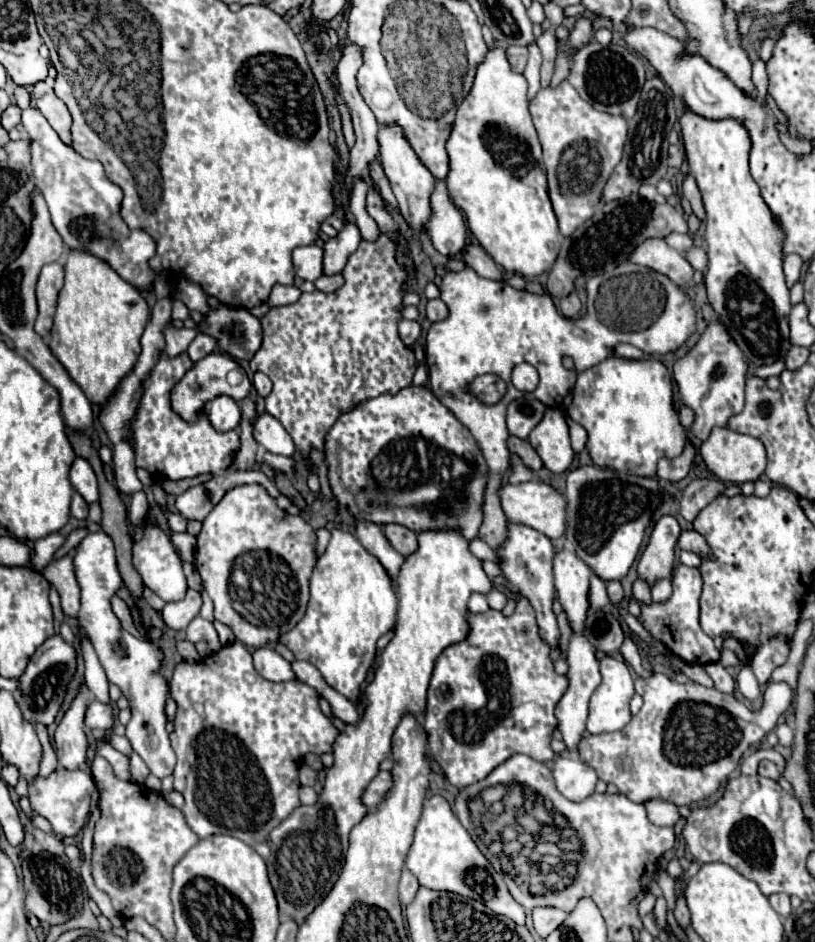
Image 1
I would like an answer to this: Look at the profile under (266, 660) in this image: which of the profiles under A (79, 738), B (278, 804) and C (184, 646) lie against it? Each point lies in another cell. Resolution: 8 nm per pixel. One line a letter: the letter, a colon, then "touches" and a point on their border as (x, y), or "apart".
A: apart
B: touches (263, 676)
C: apart

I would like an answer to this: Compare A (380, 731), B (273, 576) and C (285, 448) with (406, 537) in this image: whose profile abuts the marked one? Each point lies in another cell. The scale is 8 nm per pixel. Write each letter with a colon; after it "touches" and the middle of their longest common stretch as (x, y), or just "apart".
A: touches (417, 546)
B: apart
C: apart

